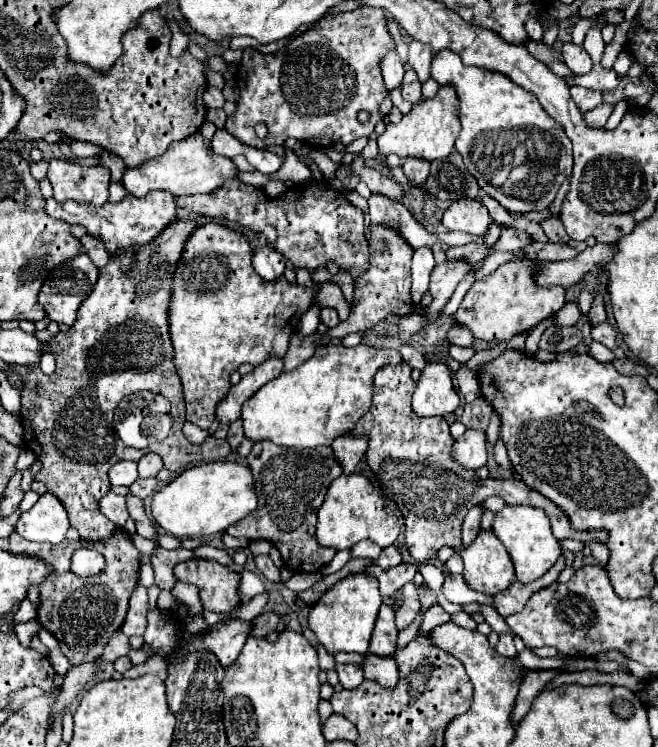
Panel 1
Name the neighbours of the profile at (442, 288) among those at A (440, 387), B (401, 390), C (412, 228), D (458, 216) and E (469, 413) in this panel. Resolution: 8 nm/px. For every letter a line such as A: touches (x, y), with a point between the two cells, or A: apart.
A: apart
B: apart
C: apart
D: apart
E: apart

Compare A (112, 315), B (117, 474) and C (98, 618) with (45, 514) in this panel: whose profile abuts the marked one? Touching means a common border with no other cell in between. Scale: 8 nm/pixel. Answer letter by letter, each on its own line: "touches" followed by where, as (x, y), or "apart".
A: touches (61, 504)
B: apart
C: touches (38, 541)

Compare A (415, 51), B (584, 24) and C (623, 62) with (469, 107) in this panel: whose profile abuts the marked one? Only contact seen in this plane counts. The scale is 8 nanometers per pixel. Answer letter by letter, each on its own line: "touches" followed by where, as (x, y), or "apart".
A: touches (430, 66)
B: apart
C: apart

